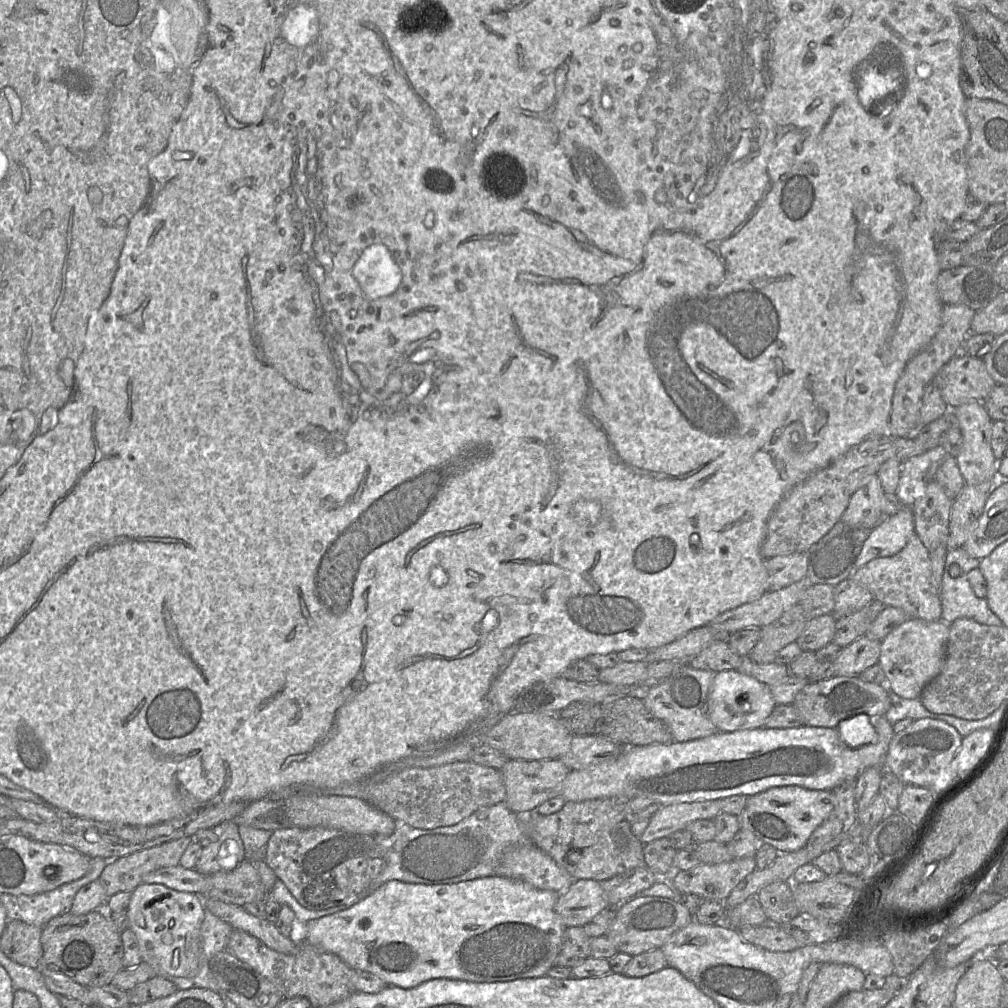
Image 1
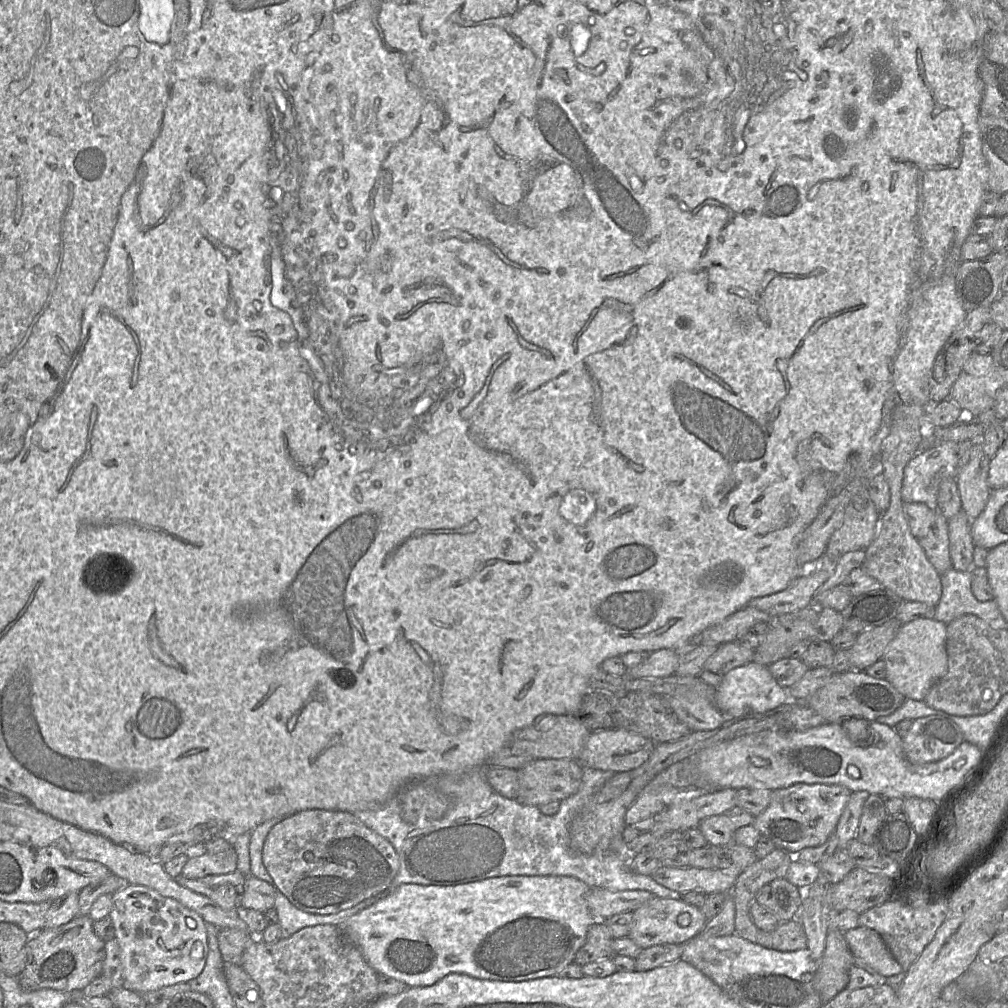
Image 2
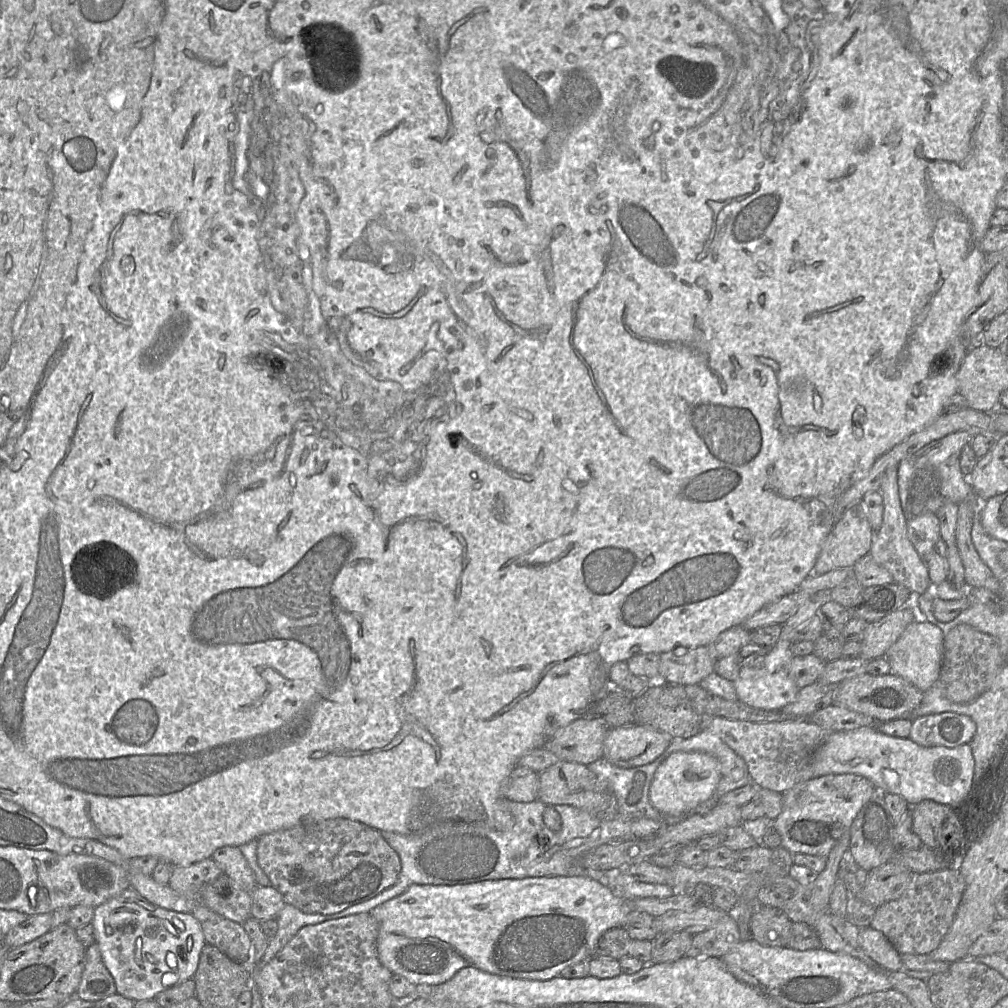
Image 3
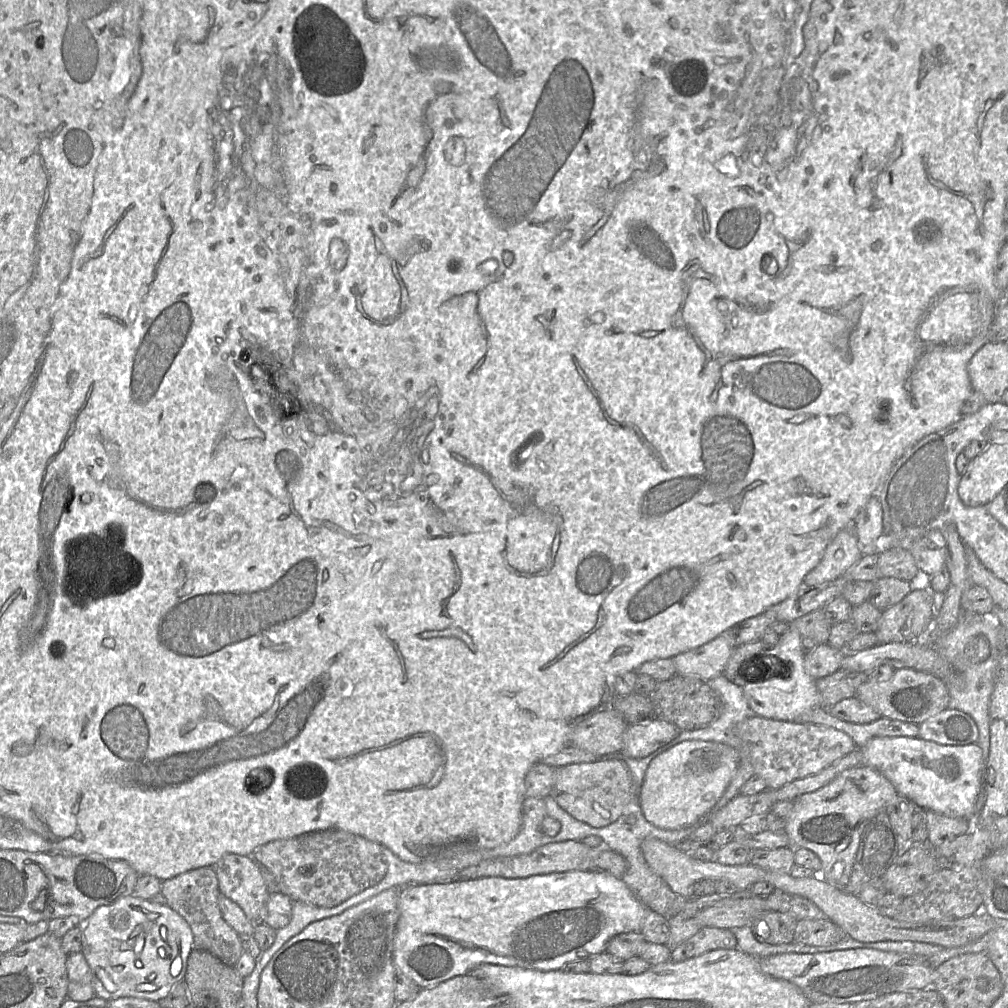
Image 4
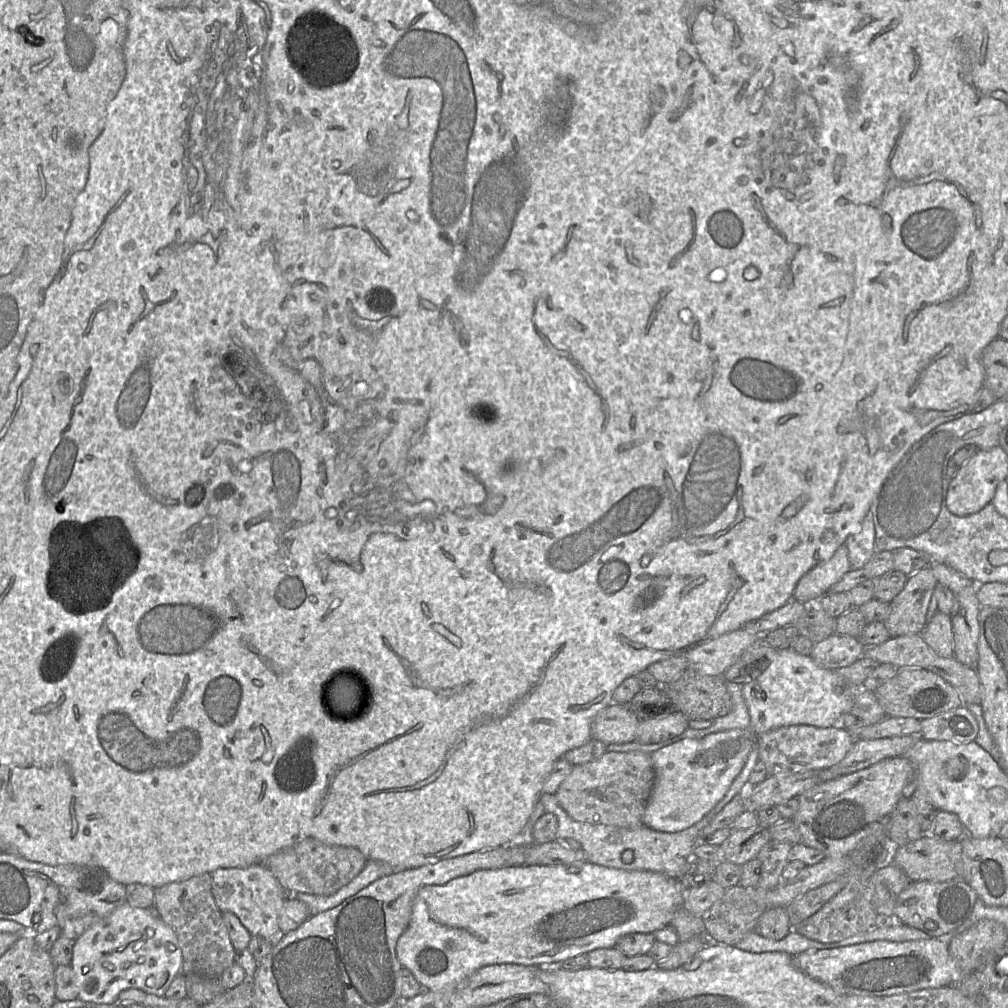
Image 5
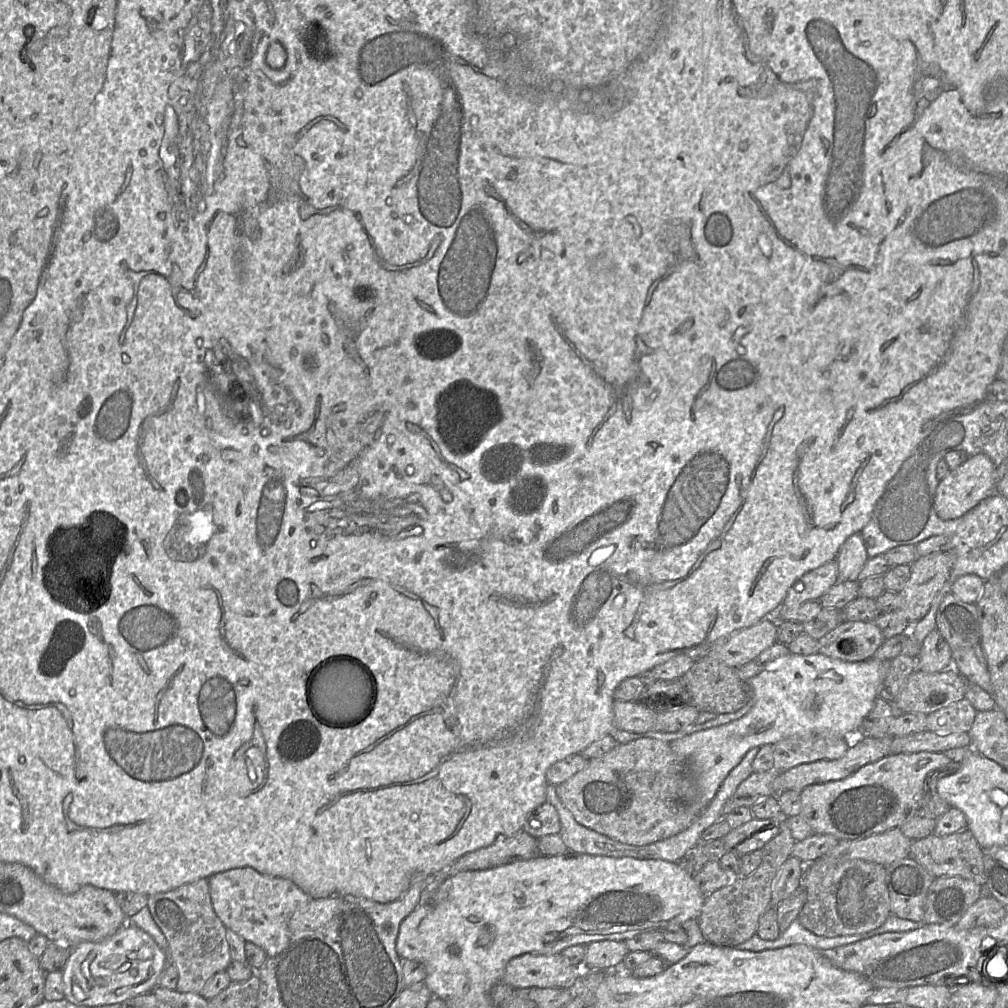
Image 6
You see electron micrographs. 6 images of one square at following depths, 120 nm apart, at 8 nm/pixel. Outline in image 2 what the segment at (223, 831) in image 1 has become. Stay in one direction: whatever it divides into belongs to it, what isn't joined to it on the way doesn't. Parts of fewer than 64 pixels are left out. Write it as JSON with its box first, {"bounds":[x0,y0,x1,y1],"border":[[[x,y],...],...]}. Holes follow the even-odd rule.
{"bounds":[181,847,237,879],"border":[[[232,847],[218,854],[194,854],[182,869],[181,875],[187,879],[199,879],[208,875],[223,875],[237,871],[237,853]]]}

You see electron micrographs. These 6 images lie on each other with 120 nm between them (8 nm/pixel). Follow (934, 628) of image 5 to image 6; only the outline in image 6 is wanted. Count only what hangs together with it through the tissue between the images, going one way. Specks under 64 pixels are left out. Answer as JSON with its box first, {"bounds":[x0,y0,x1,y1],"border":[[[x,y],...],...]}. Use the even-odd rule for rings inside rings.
{"bounds":[917,628,952,672],"border":[[[935,628],[924,639],[917,657],[917,669],[924,672],[940,672],[952,666],[952,650]]]}

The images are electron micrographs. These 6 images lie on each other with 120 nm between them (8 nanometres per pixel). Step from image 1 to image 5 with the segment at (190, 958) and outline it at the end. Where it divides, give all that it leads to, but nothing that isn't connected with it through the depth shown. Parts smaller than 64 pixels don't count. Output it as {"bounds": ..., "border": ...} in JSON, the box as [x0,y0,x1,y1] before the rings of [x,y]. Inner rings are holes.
{"bounds":[71,902,182,1005],"border":[[[125,902],[106,917],[93,923],[74,944],[71,967],[78,988],[77,999],[118,1005],[120,993],[132,988],[165,996],[172,980],[181,973],[182,961],[182,952],[173,929],[150,908],[133,907]]]}

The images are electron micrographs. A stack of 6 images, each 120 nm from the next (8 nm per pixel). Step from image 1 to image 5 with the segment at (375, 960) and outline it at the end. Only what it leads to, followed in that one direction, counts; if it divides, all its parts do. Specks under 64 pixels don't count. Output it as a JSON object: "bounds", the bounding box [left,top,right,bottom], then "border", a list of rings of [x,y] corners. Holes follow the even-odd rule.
{"bounds":[396,861,686,991],"border":[[[589,861],[575,862],[570,865],[523,865],[492,870],[479,870],[469,875],[455,878],[444,885],[423,888],[413,905],[407,928],[396,943],[396,956],[402,967],[408,968],[423,991],[438,991],[461,982],[477,969],[493,965],[513,963],[525,966],[557,966],[557,963],[568,958],[598,948],[611,948],[617,941],[631,933],[653,933],[658,929],[671,925],[678,908],[683,905],[686,888],[683,883],[663,873],[638,870],[622,870],[604,867]]]}

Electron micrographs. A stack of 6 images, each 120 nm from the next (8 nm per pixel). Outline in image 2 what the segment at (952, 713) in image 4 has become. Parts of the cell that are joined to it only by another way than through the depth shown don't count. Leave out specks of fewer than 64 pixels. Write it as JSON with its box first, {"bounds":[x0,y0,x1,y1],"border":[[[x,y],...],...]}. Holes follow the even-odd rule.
{"bounds":[902,715,963,764],"border":[[[939,715],[915,719],[902,737],[905,756],[915,764],[942,760],[952,754],[963,740],[958,725]]]}

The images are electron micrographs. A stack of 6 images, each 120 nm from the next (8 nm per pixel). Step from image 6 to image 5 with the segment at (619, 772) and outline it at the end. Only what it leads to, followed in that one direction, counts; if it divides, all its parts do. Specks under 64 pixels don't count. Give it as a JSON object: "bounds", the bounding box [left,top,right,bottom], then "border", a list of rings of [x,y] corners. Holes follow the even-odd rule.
{"bounds":[555,751,654,829],"border":[[[606,751],[597,760],[574,766],[555,796],[565,812],[576,821],[636,829],[644,826],[644,810],[654,781],[652,754]]]}

